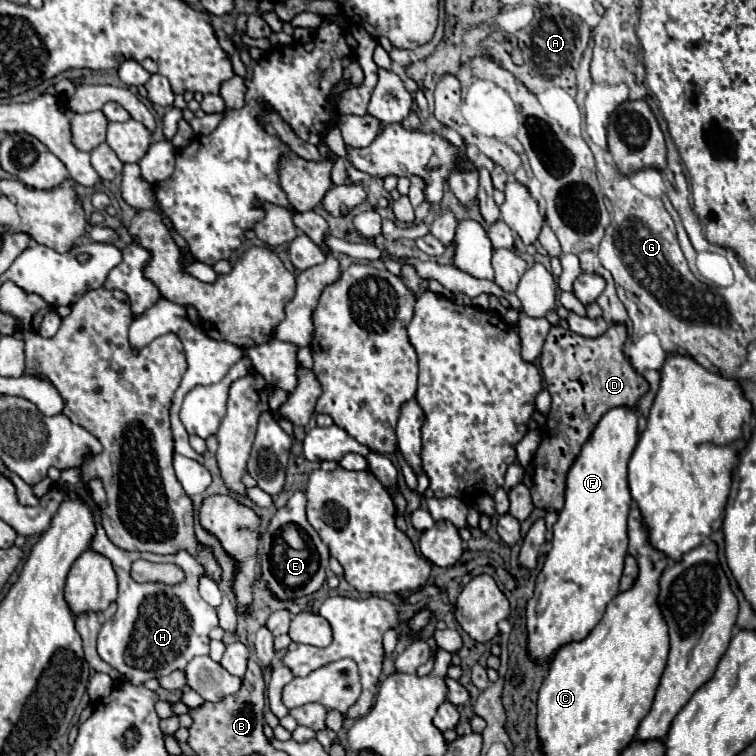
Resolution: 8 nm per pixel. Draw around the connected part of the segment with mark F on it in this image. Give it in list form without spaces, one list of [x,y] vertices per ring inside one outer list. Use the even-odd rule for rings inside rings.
[[[612,408],[602,416],[590,440],[582,446],[580,456],[566,478],[566,504],[558,514],[554,524],[552,550],[546,556],[546,562],[536,576],[534,600],[536,600],[536,624],[534,636],[528,636],[528,652],[536,660],[548,662],[558,648],[584,640],[588,632],[600,622],[600,616],[606,610],[606,604],[618,594],[618,582],[624,568],[624,558],[628,554],[628,536],[626,536],[626,518],[632,504],[628,490],[626,466],[638,442],[638,412],[636,408]]]

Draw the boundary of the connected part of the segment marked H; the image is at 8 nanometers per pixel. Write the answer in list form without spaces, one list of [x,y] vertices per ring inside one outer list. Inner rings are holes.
[[[96,522],[96,534],[92,536],[90,550],[108,558],[118,578],[118,610],[112,620],[102,624],[98,634],[98,654],[102,660],[120,670],[128,682],[144,684],[148,678],[162,678],[174,670],[182,670],[194,656],[210,652],[210,630],[218,626],[218,614],[208,606],[200,592],[198,580],[204,574],[202,566],[188,554],[178,552],[172,556],[158,556],[150,552],[128,552],[114,546],[100,522]],[[144,558],[148,562],[170,562],[182,568],[184,580],[180,584],[160,582],[136,582],[130,576],[134,560]]]

